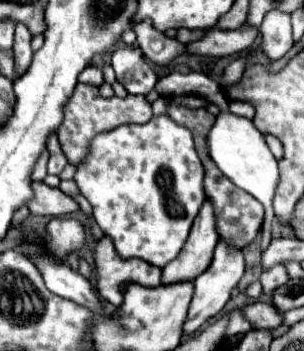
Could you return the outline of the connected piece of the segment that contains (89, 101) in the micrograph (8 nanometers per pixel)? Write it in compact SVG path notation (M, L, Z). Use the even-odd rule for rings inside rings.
M78 84L70 102L66 104L66 110L64 110L64 122L62 126L58 128L58 140L62 144L62 150L68 158L70 164L80 164L86 160L88 156L88 148L90 148L90 142L96 134L102 134L102 132L110 132L122 124L144 124L152 118L152 108L150 108L150 102L146 100L144 94L138 94L138 96L132 96L128 94L126 98L118 98L118 96L112 96L112 98L104 98L100 96L100 88L98 86L88 86L88 84Z

